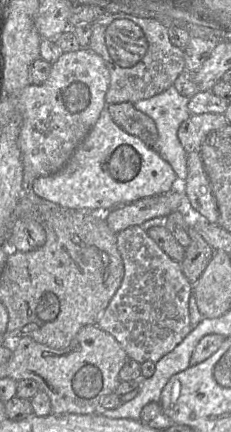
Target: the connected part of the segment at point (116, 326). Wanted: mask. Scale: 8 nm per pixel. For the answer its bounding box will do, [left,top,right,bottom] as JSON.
[97,226,193,364]

